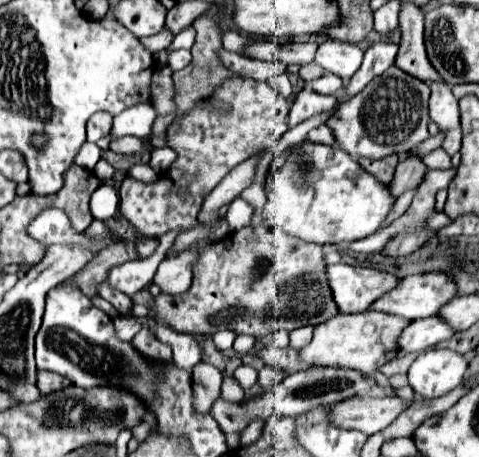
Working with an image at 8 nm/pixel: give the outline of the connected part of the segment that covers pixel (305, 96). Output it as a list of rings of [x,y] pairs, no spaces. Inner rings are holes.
[[[303,89],[297,93],[297,99],[289,111],[289,129],[303,123],[305,119],[319,115],[319,113],[329,113],[337,105],[337,97],[333,95],[319,95],[309,89]]]

